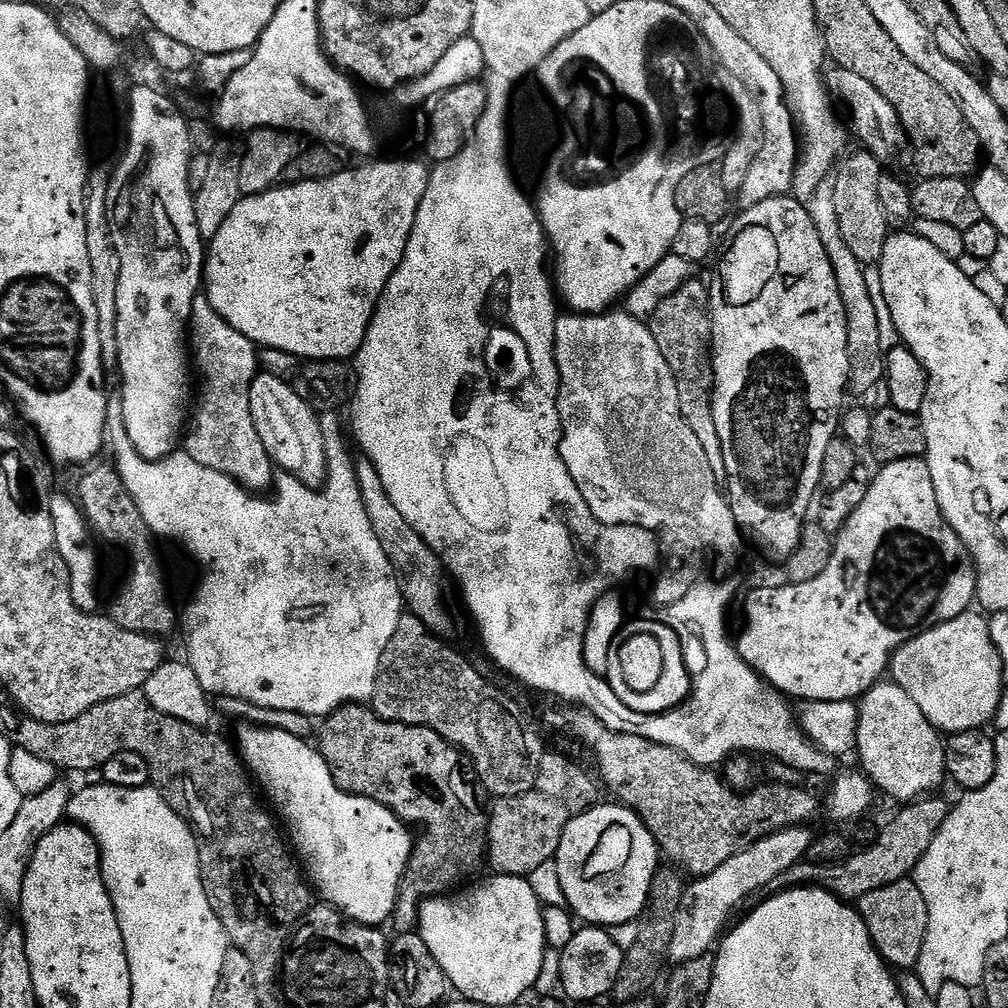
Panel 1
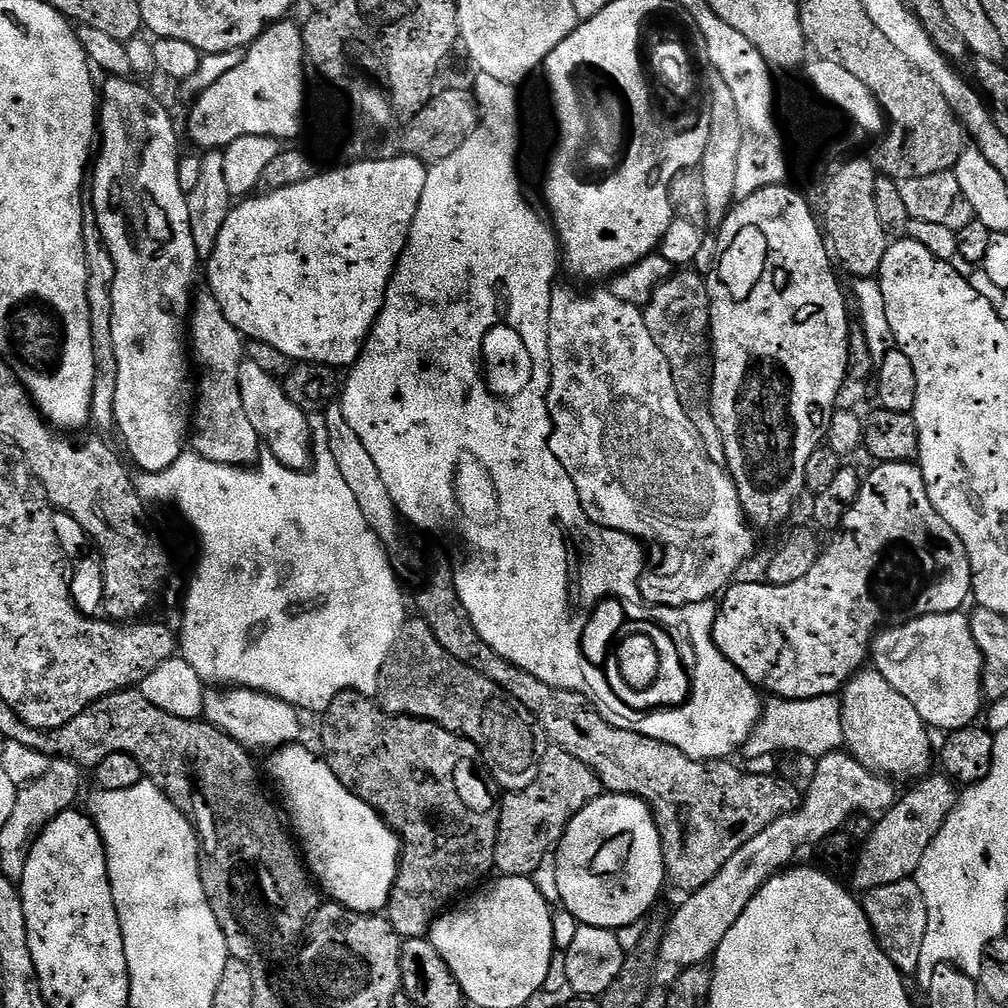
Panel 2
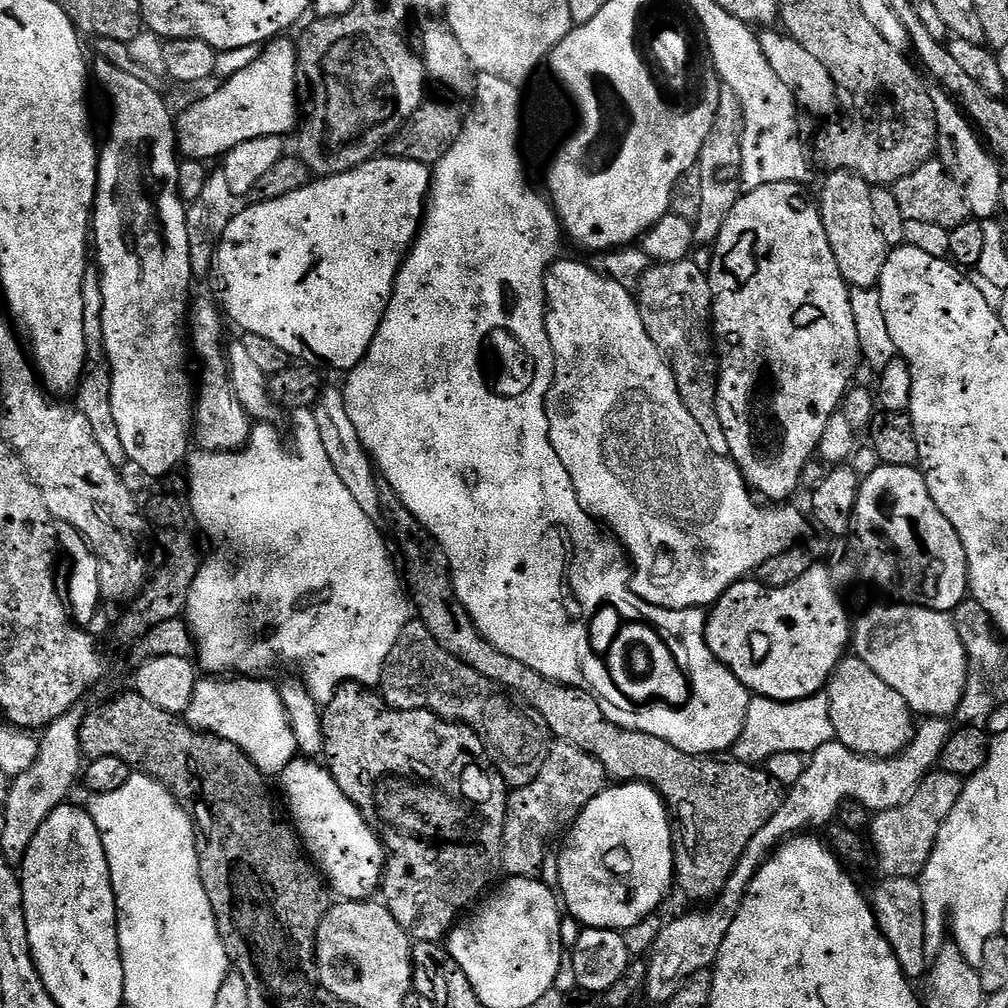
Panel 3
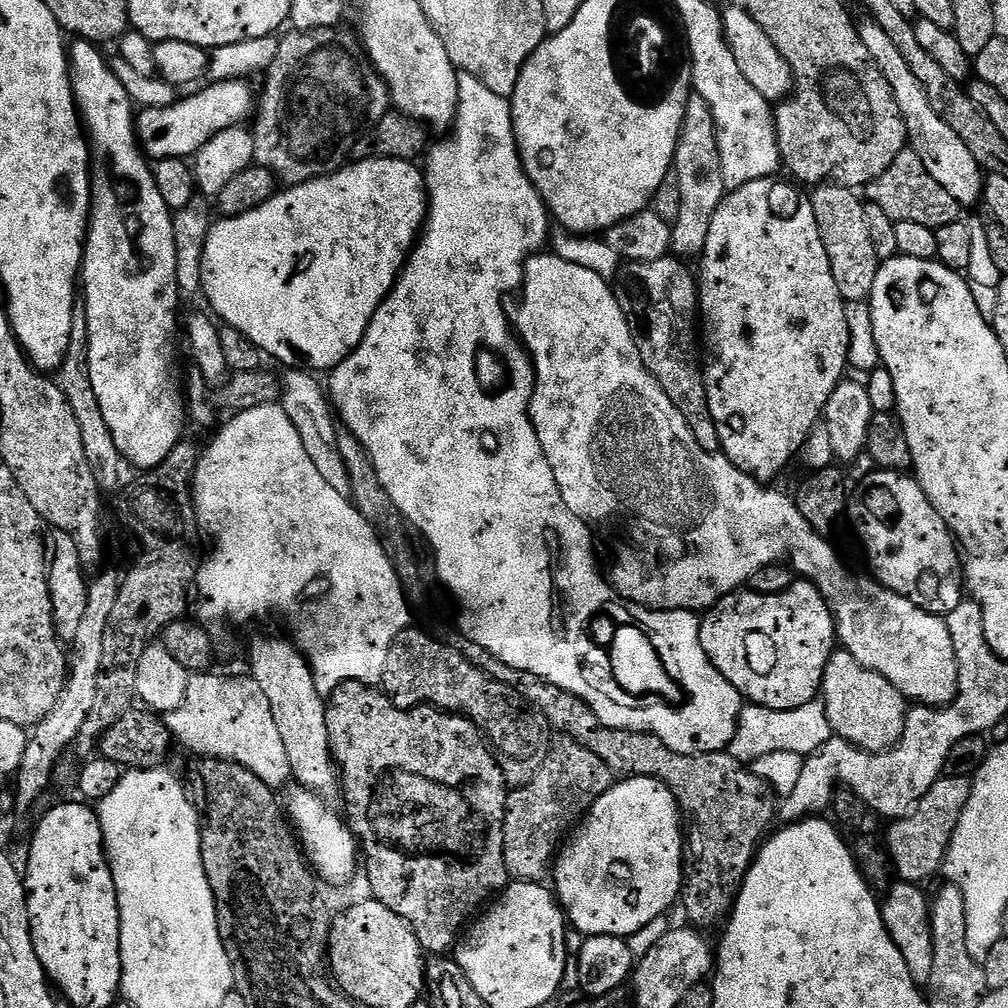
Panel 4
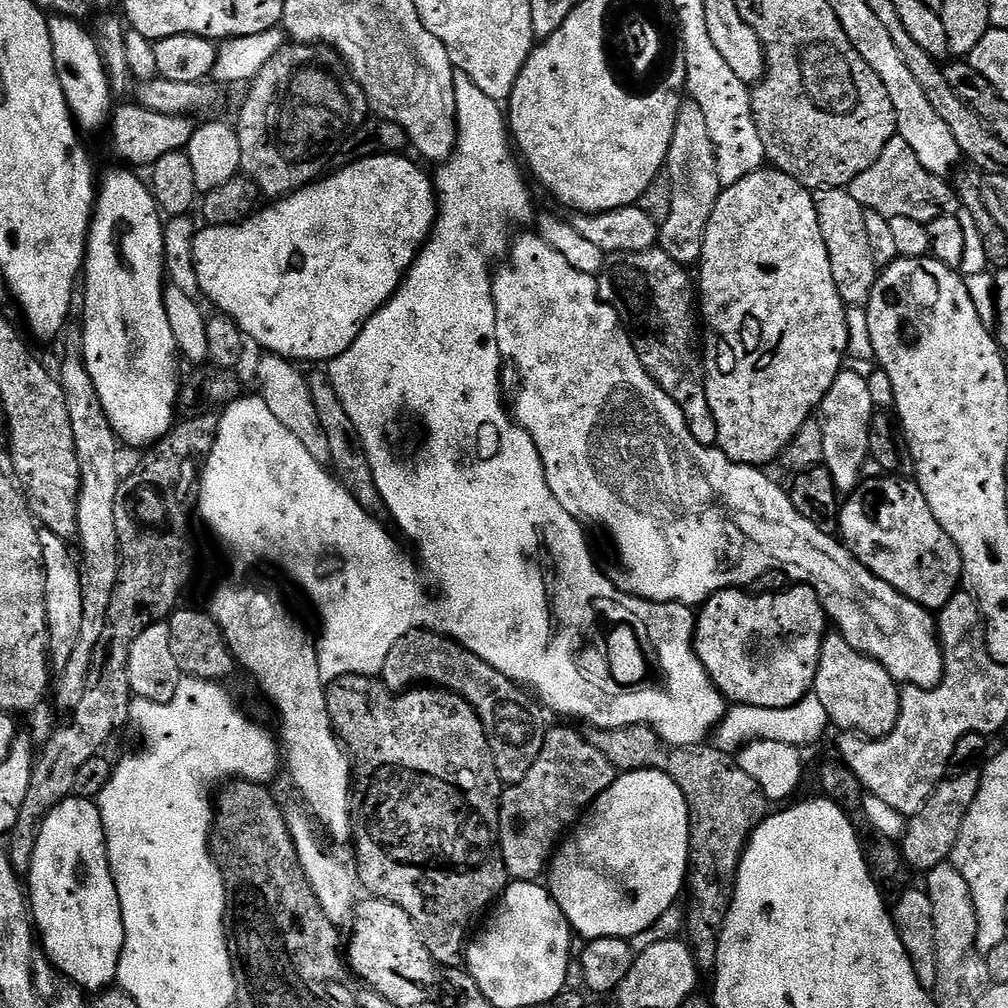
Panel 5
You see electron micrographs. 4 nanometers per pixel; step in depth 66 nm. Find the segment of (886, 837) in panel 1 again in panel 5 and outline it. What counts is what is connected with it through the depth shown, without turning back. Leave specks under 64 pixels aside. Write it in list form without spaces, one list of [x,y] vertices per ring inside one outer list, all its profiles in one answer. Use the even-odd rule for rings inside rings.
[[[960,770],[952,775],[941,780],[940,785],[932,791],[930,798],[922,806],[922,810],[911,816],[899,841],[905,864],[912,870],[916,871],[917,868],[920,874],[927,874],[931,868],[938,867],[951,857],[956,849],[958,834],[962,834],[962,822],[966,822],[966,814],[970,814],[974,798],[978,798],[979,771]]]

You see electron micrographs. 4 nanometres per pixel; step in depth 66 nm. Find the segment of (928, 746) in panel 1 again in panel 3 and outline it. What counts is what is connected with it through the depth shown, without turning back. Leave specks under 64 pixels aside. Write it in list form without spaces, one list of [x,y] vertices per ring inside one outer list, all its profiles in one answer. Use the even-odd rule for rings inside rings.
[[[852,654],[840,661],[828,682],[830,718],[836,731],[835,739],[859,756],[887,758],[896,756],[912,740],[914,713],[911,706],[891,686],[886,686],[870,666]]]

